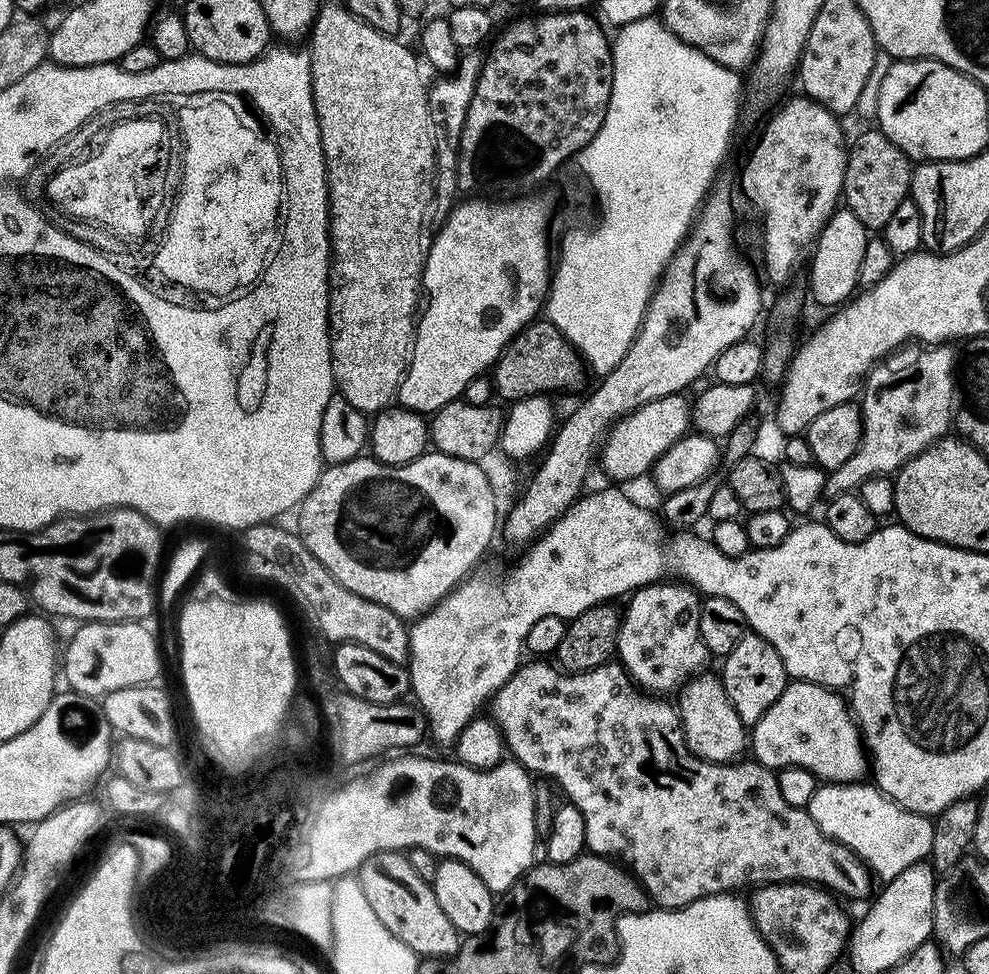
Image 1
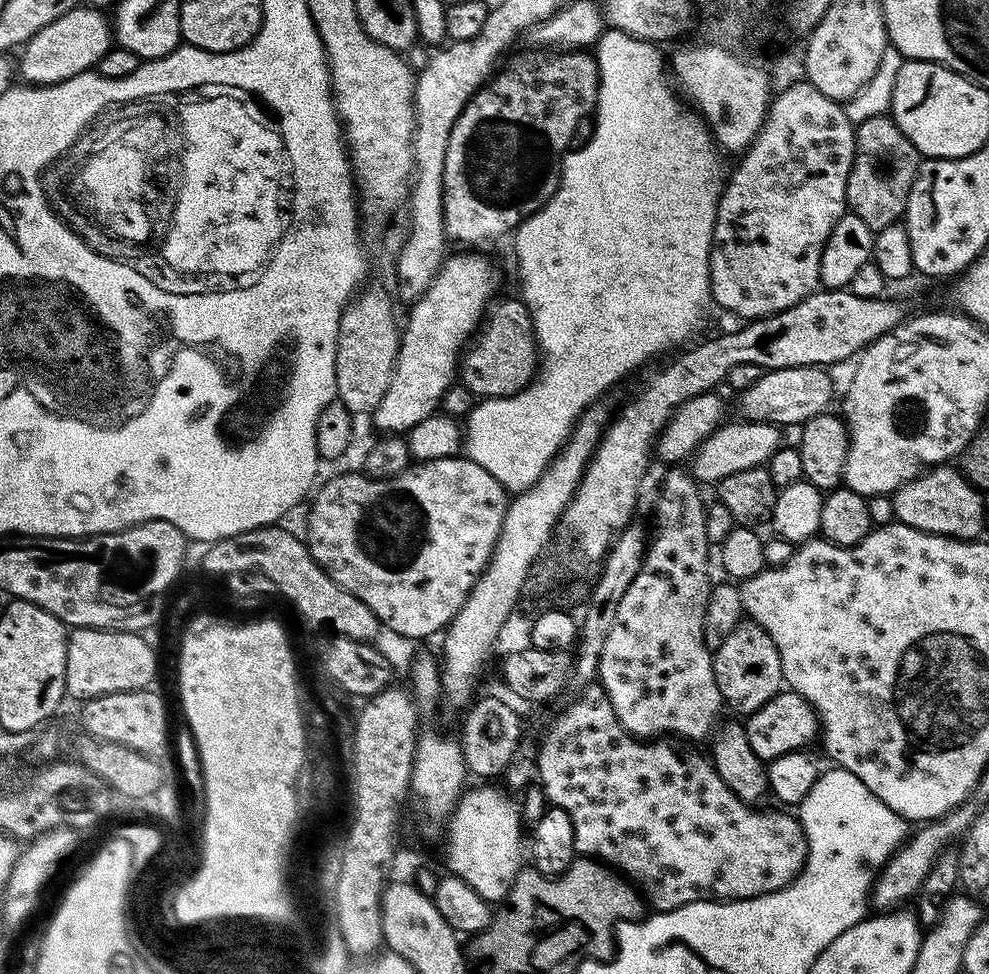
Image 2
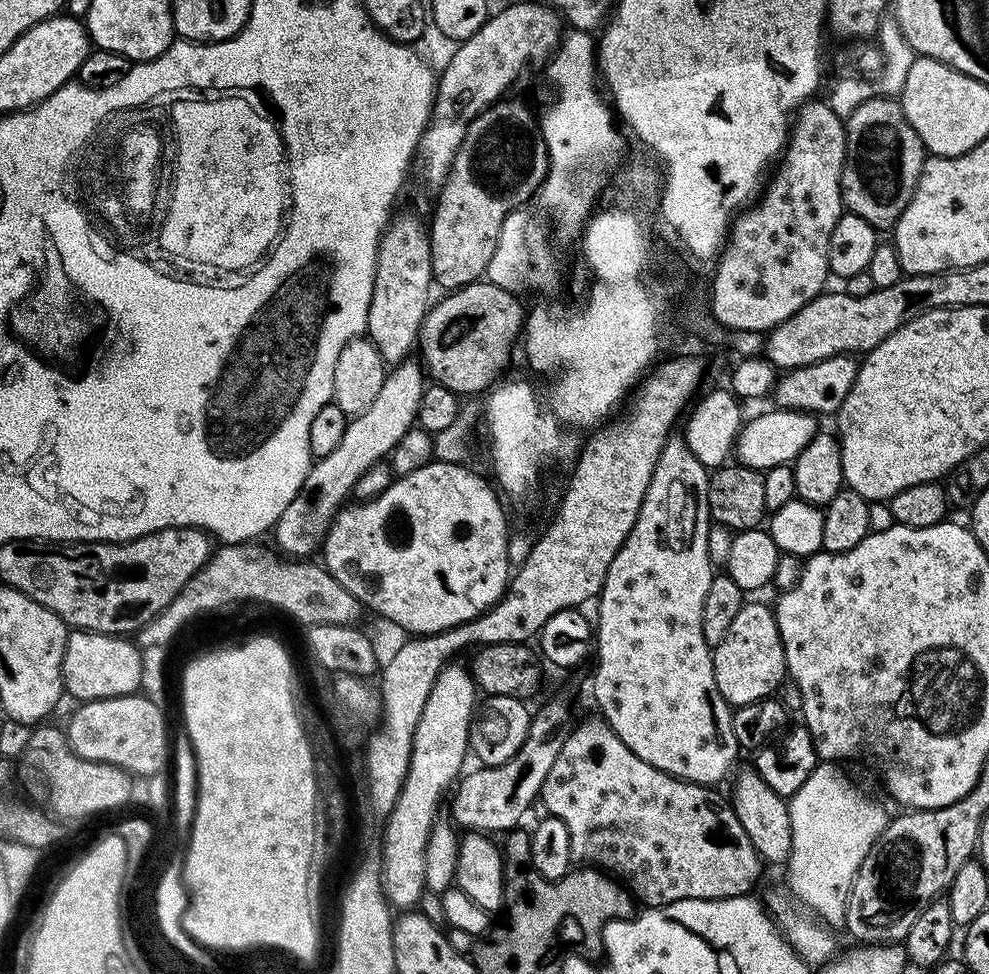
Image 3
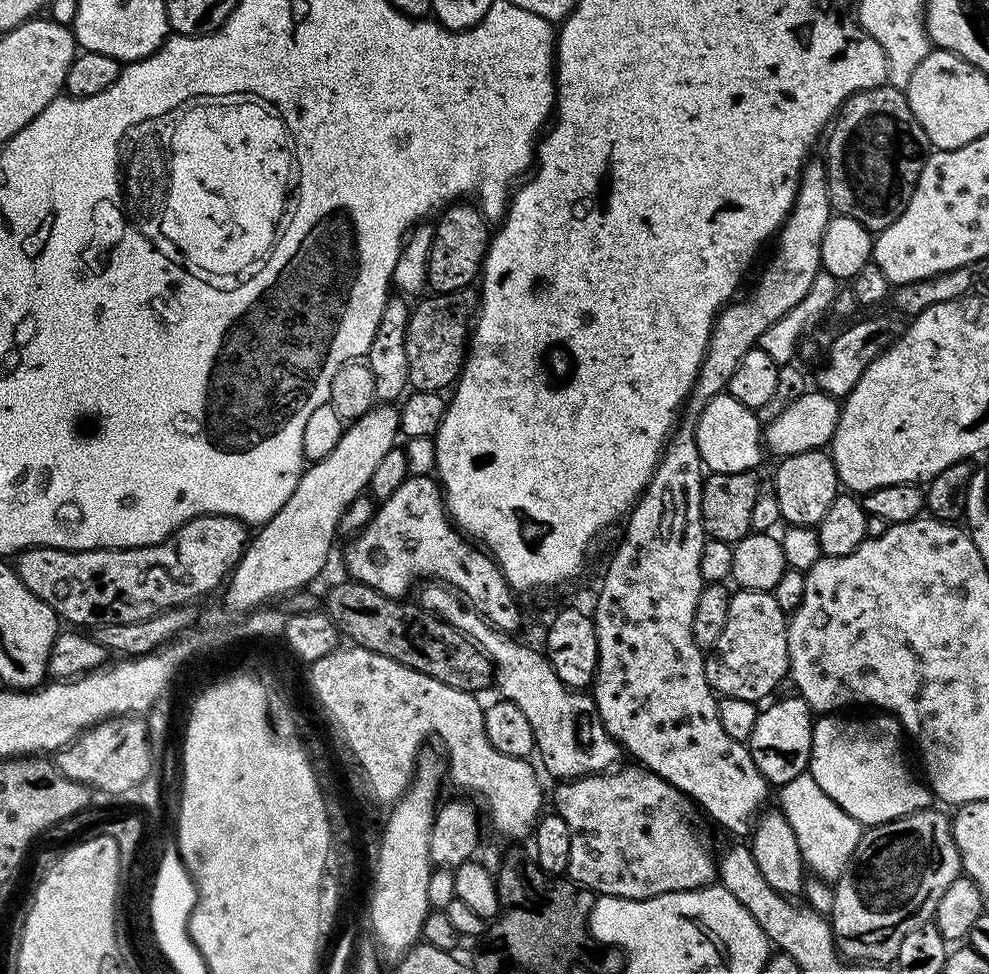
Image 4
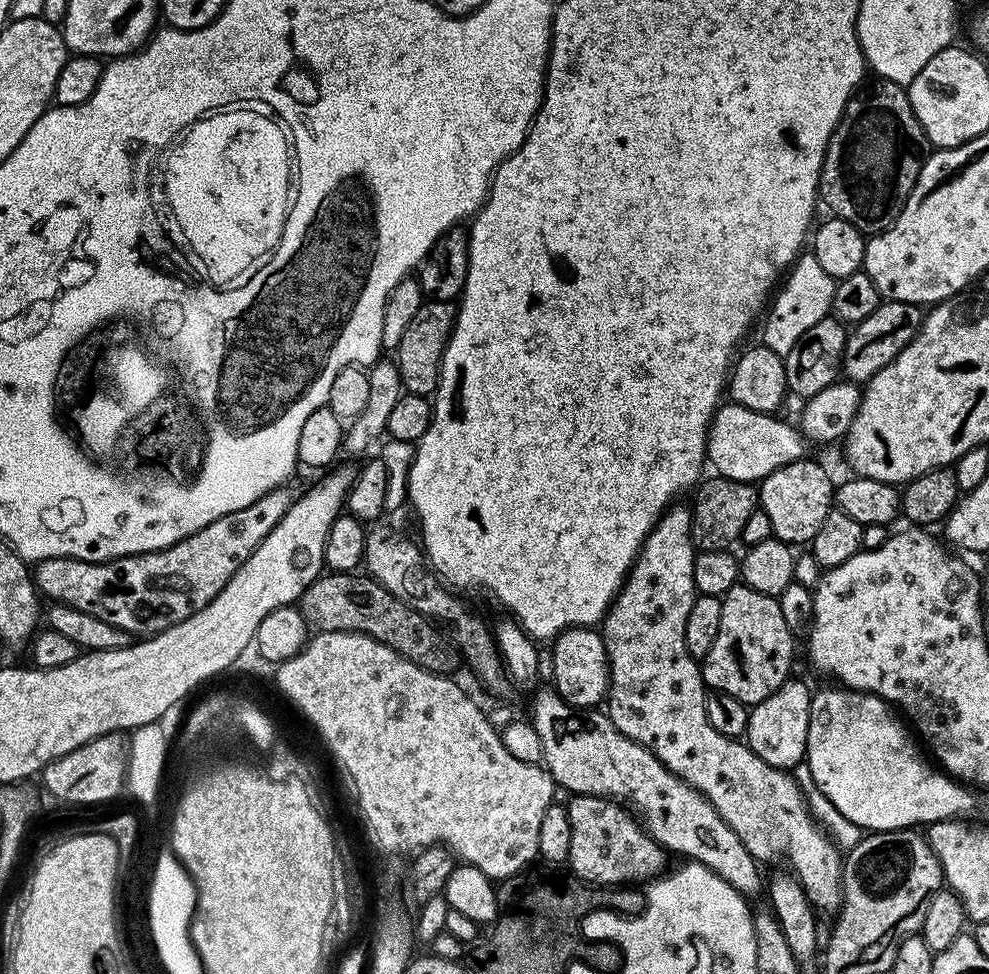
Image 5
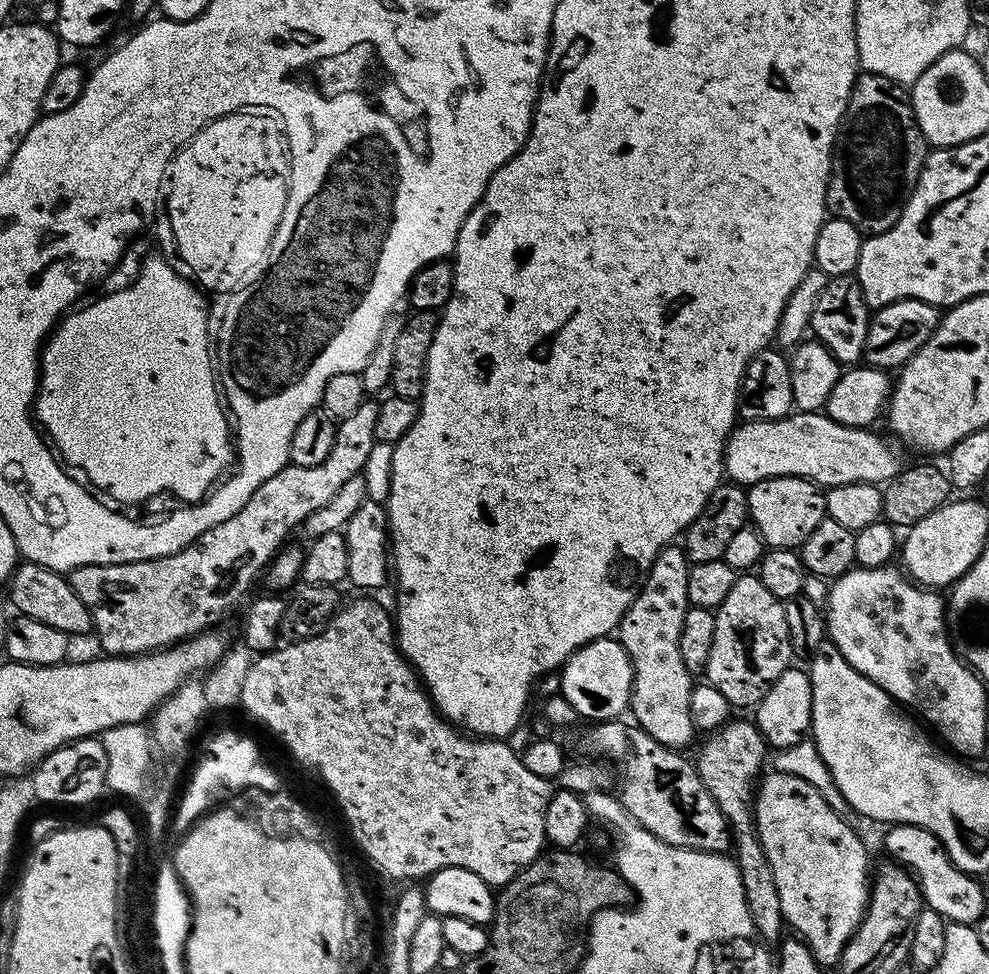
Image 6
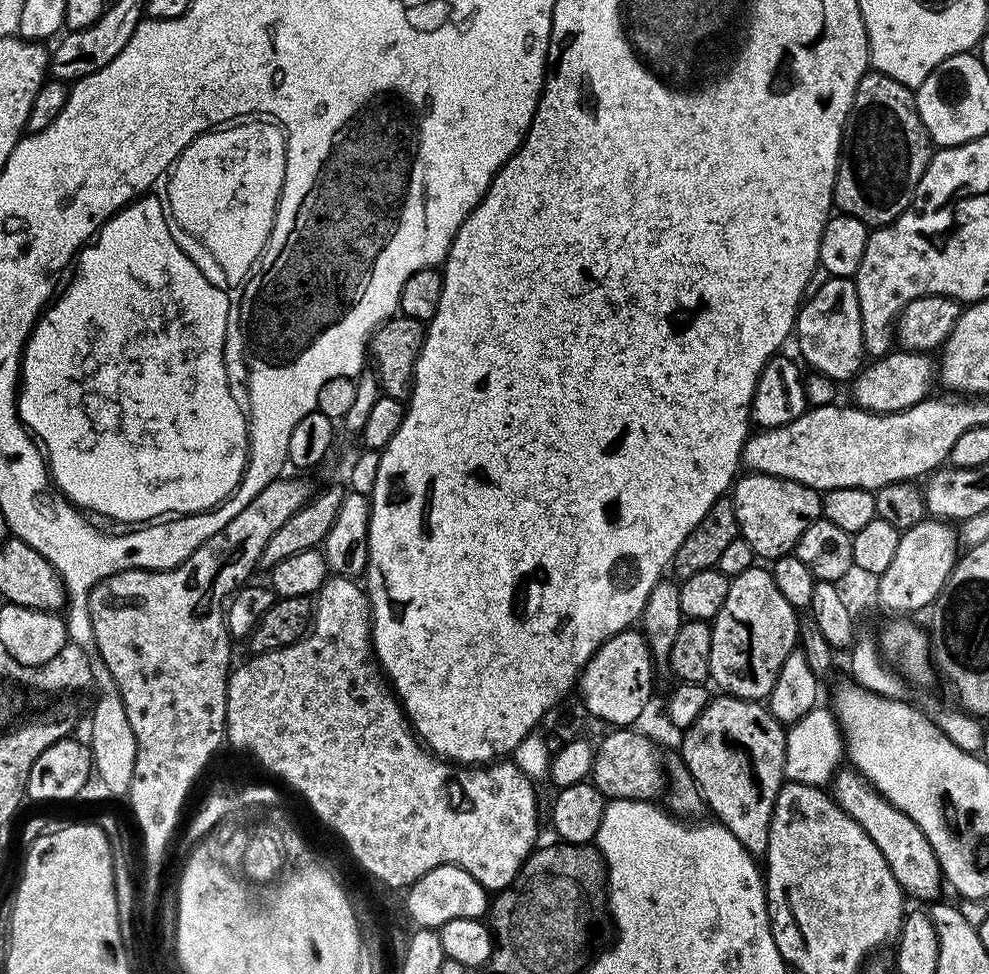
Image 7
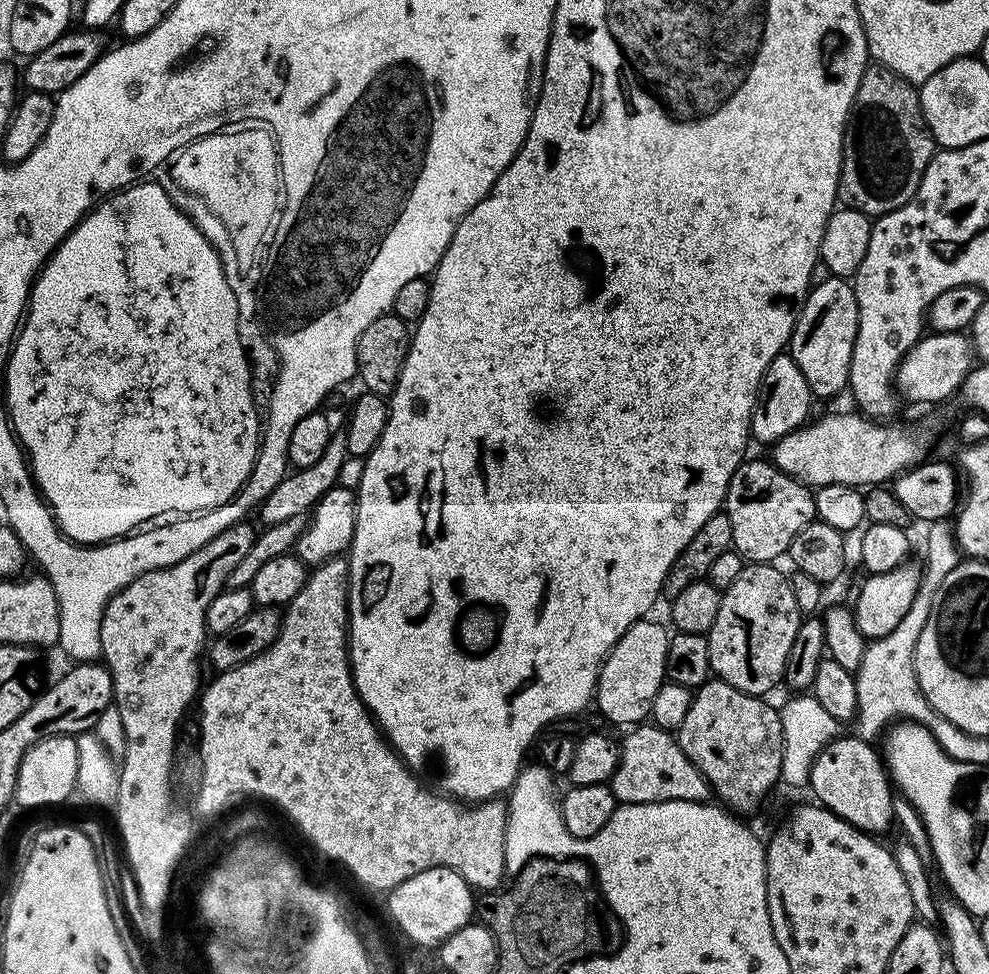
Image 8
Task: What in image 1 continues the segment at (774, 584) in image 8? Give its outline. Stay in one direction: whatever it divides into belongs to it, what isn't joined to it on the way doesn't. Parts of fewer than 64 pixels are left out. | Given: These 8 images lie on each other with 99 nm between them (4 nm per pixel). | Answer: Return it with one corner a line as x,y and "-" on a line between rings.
745,634
742,642
738,642
738,646
734,646
734,650
723,657
722,664
724,689
734,710
738,710
738,718
742,718
746,726
756,724
762,714
766,714
766,710
778,702
782,690
790,683
788,671
782,666
782,658
778,658
778,650
755,634

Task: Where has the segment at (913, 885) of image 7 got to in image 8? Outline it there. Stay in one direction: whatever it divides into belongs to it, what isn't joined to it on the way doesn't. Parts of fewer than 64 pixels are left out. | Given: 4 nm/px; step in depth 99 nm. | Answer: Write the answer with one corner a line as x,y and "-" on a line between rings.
840,734
829,742
826,747
817,754
813,763
812,772
809,774
808,784
817,801
829,808
834,814
841,816
846,822
850,822
862,832
869,834
881,834
888,827
893,827
892,799
894,788
890,783
887,767
882,759
881,753
872,749
873,745
866,740
859,740
853,734

